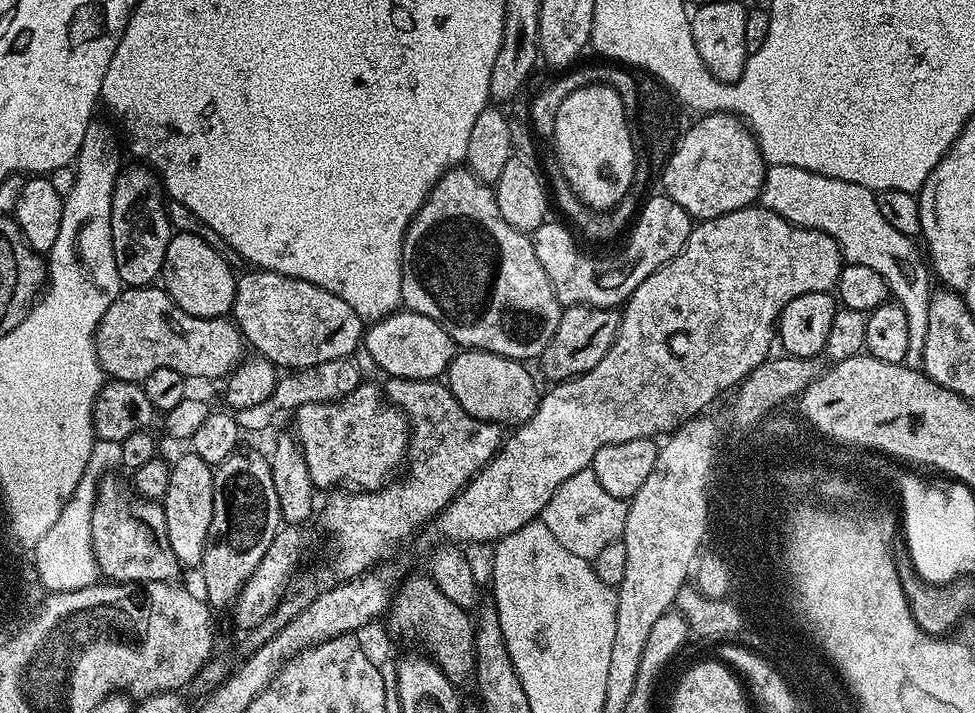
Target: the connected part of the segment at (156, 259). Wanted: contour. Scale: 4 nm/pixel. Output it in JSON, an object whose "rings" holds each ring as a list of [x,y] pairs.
{"rings":[[[147,166],[125,167],[116,178],[112,195],[112,241],[114,262],[118,266],[121,285],[129,288],[147,288],[164,271],[166,246],[170,246],[174,227],[164,209],[166,193],[160,177]]]}

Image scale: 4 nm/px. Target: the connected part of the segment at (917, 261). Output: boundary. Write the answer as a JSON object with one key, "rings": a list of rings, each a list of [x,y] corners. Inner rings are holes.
{"rings":[[[774,164],[765,171],[759,203],[800,228],[813,228],[830,234],[830,238],[838,242],[847,263],[870,266],[870,270],[882,274],[888,283],[891,299],[900,304],[902,310],[906,310],[910,326],[909,357],[922,356],[926,345],[927,311],[930,310],[934,291],[930,268],[921,249],[920,252],[916,249],[917,241],[894,230],[894,226],[888,225],[882,214],[878,214],[878,202],[873,189],[814,174],[808,167]]]}

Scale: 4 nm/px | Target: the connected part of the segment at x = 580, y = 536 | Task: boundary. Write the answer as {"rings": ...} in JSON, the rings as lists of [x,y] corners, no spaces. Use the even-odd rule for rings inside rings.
{"rings":[[[591,467],[566,478],[566,482],[556,488],[550,502],[546,502],[542,513],[550,534],[554,534],[570,554],[578,554],[589,562],[595,560],[604,547],[617,543],[623,537],[627,518],[628,504],[606,491],[598,478],[594,478]]]}

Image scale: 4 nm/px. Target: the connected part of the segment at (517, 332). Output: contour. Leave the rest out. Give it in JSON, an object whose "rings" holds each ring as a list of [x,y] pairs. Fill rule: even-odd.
{"rings":[[[457,166],[448,169],[438,178],[438,182],[430,190],[426,202],[418,210],[418,214],[410,222],[410,226],[404,235],[402,246],[402,304],[409,312],[417,312],[426,318],[434,318],[438,326],[450,334],[452,343],[464,350],[475,350],[477,352],[493,352],[499,356],[505,356],[511,360],[521,362],[535,361],[546,350],[550,338],[554,338],[554,330],[558,330],[562,305],[554,294],[554,286],[550,286],[550,278],[546,278],[546,270],[542,270],[542,262],[538,262],[538,254],[534,254],[531,235],[527,232],[520,232],[498,210],[495,191],[489,185],[483,184],[467,166]],[[436,216],[444,216],[437,224],[432,224]]]}

